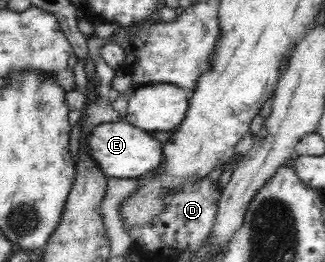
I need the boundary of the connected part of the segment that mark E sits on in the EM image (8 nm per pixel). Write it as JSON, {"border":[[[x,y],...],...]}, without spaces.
{"border":[[[124,120],[94,127],[87,141],[90,157],[98,163],[98,167],[108,178],[138,179],[146,172],[154,170],[164,160],[162,144],[151,133]]]}

